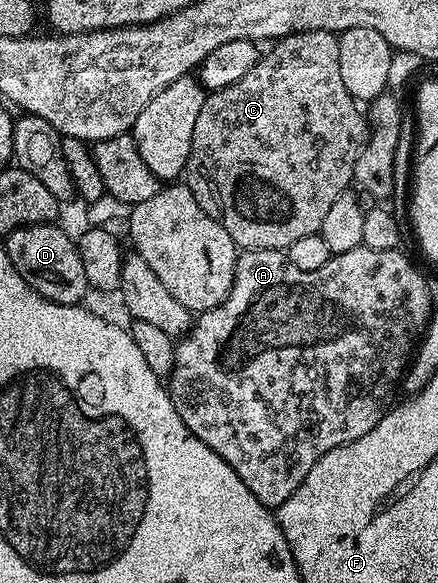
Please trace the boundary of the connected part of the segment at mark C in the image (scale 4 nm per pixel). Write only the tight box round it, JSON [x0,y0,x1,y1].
[184,31,368,251]

